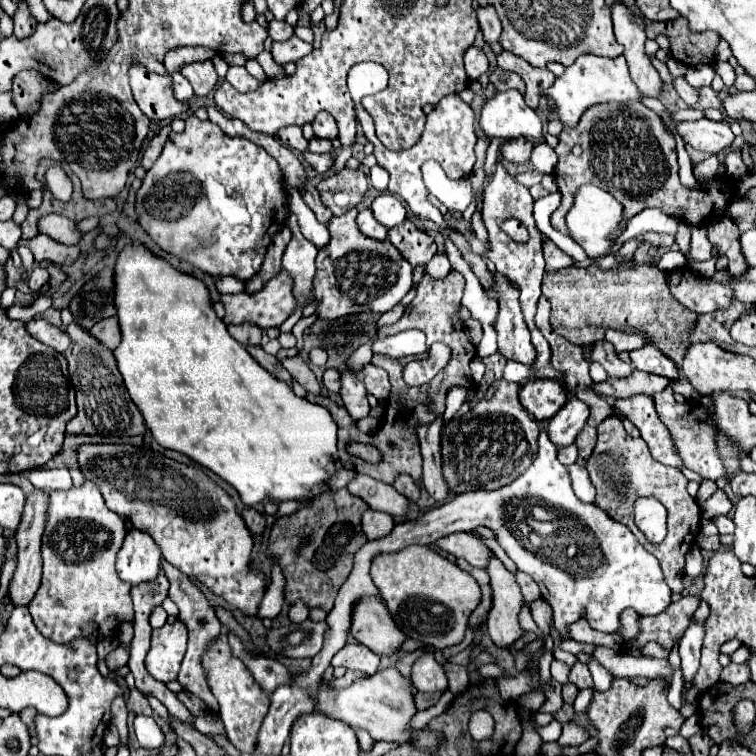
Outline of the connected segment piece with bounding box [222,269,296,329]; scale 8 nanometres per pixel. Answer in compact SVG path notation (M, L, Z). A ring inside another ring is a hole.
M284 269L258 293L224 295L222 303L226 307L224 323L252 323L260 329L280 327L292 313L292 307L296 307L296 299L292 299L292 279L288 279Z

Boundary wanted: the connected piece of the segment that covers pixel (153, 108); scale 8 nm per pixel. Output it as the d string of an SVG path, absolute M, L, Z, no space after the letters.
M132 63L128 75L134 99L148 119L174 119L186 111L186 105L174 97L174 83L168 73L150 73L142 63Z

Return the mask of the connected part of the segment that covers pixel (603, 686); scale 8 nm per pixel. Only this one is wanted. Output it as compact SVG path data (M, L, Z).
M592 659L592 661L588 663L588 669L590 669L592 677L594 677L594 689L598 689L598 691L608 691L608 687L612 687L614 677L612 677L596 659Z

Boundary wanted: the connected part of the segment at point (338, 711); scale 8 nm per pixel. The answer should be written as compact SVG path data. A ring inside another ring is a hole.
M388 667L386 671L376 671L368 679L354 681L348 687L334 689L330 683L320 681L318 691L316 691L316 709L330 717L348 723L352 729L364 729L368 731L376 741L396 741L396 743L406 743L414 737L418 737L418 747L420 749L436 749L440 735L430 733L430 731L412 731L406 733L406 725L410 717L416 713L414 699L412 699L412 689L410 689L410 679L402 677L396 667Z

